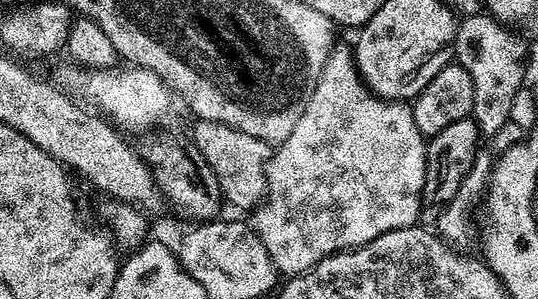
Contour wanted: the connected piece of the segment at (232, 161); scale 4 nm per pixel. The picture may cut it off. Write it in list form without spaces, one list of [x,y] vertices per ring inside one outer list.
[[[196,119],[194,123],[193,143],[201,150],[205,162],[209,162],[213,174],[217,174],[224,201],[235,208],[258,205],[263,200],[259,192],[266,188],[265,166],[271,157],[272,145],[217,121]]]

